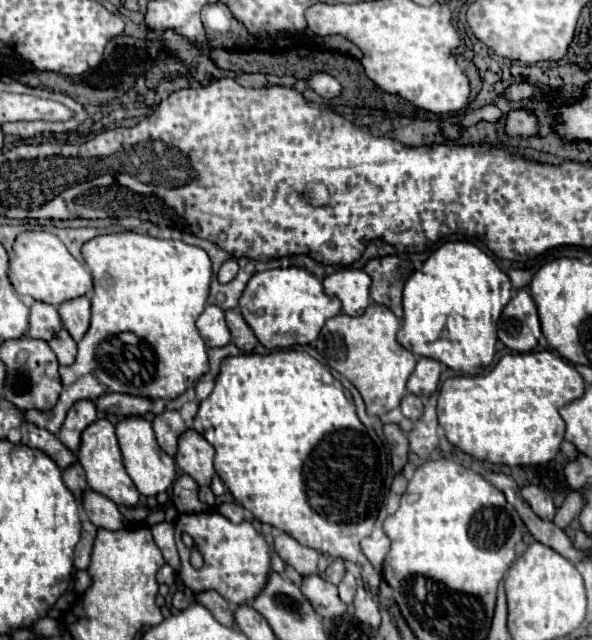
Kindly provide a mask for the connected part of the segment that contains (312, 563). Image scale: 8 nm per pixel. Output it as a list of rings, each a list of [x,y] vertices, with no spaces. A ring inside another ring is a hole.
[[[287,533],[277,535],[273,547],[275,547],[277,555],[279,555],[287,565],[291,565],[297,573],[301,573],[303,577],[309,577],[309,575],[315,575],[315,573],[317,573],[319,551],[297,543],[297,541],[295,541],[291,535],[287,535]]]

